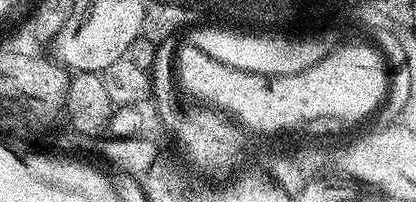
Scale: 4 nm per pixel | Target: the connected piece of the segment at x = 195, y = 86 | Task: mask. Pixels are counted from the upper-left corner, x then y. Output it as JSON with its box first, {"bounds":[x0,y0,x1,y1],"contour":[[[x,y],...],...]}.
{"bounds":[175,42,385,132],"contour":[[[189,42],[177,49],[175,73],[182,89],[228,114],[238,125],[257,132],[281,132],[284,128],[300,129],[313,118],[338,117],[352,122],[371,115],[385,96],[385,60],[374,48],[369,42],[363,48],[343,45],[338,56],[317,65],[314,72],[264,76],[215,62],[196,43]]]}

